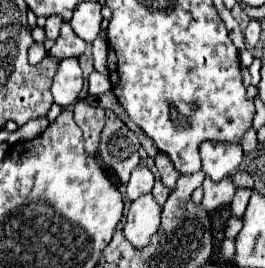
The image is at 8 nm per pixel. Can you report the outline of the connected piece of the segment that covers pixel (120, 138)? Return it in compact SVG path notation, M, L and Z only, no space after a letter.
M106 111L106 125L98 153L102 163L112 169L120 183L128 183L130 173L138 167L138 149L140 143L136 135L122 121L118 121L112 111Z

